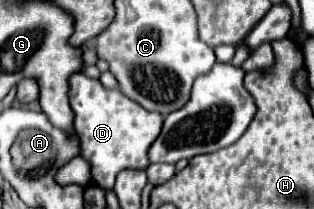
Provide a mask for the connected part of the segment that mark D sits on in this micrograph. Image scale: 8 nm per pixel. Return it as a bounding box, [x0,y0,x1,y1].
[68,73,164,189]

